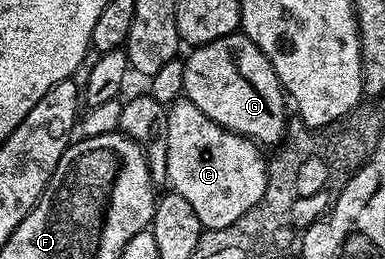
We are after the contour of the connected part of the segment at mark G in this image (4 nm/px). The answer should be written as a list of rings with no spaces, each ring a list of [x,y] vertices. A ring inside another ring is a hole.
[[[235,31],[214,42],[197,44],[189,52],[192,53],[183,57],[183,95],[194,102],[206,118],[261,146],[276,144],[283,138],[284,123],[288,120],[284,113],[285,90],[266,54],[262,54],[248,36]]]

